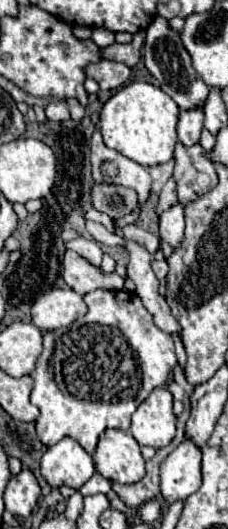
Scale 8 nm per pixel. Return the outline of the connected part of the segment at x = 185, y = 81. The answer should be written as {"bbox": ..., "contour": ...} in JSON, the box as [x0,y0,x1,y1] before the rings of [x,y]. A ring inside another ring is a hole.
{"bbox":[144,16,210,110],"contour":[[[160,16],[148,26],[146,42],[144,42],[144,64],[150,74],[158,80],[158,86],[180,106],[180,110],[204,108],[204,102],[210,94],[210,88],[200,80],[198,72],[192,68],[192,60],[184,48],[180,48],[180,36],[174,32],[168,22]]]}

